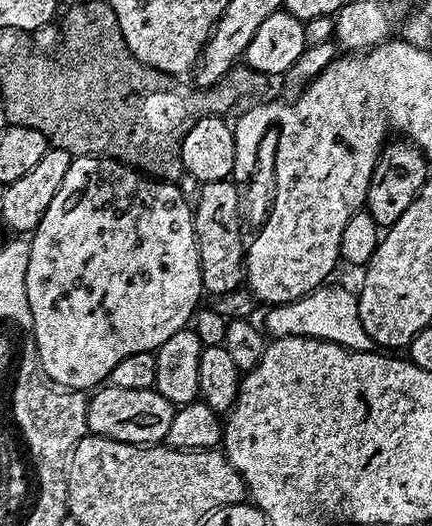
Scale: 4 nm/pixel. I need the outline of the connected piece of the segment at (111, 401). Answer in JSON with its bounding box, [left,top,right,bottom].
[88,385,174,445]

